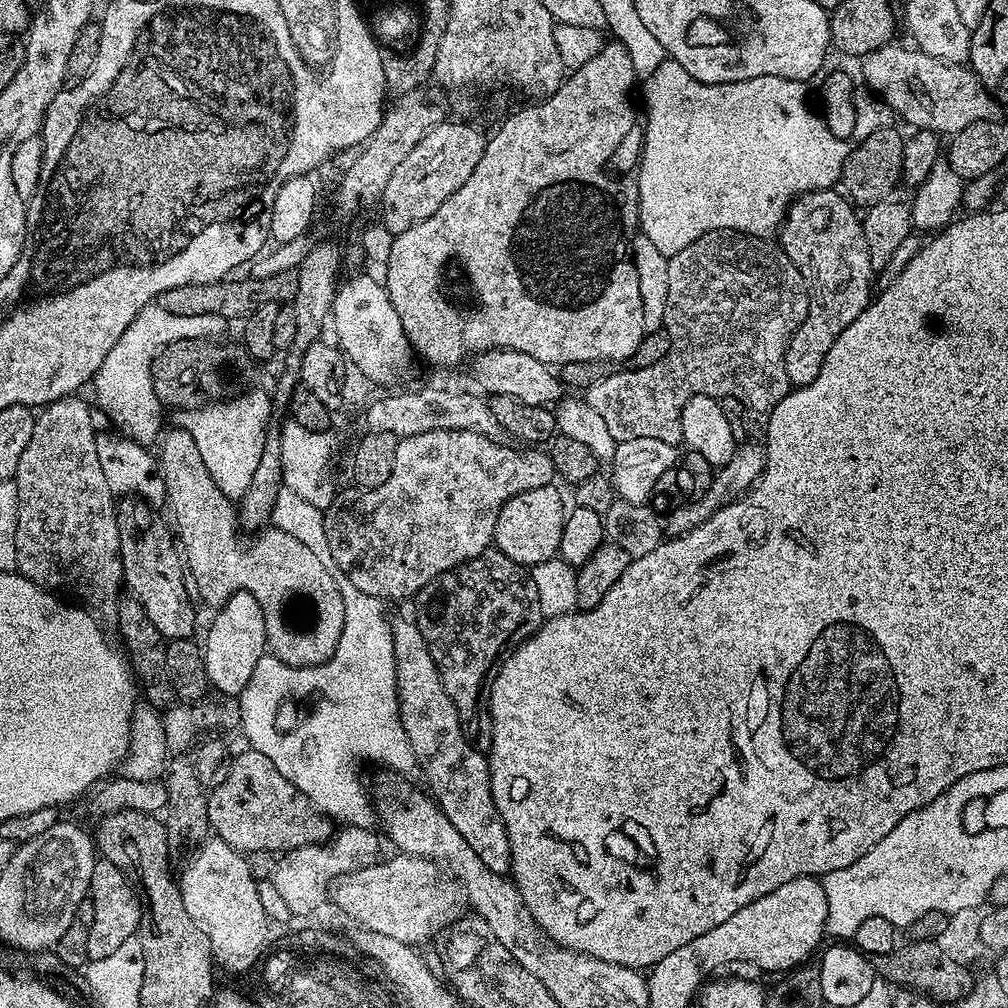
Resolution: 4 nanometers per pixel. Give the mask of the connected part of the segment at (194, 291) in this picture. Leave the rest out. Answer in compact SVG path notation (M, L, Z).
M294 268L281 270L278 274L270 274L268 278L258 278L251 274L245 276L245 280L225 278L215 280L212 284L178 286L174 290L164 293L162 300L170 309L190 309L192 314L201 317L205 315L206 300L211 302L215 310L221 312L226 319L239 321L241 318L249 316L258 306L262 306L262 302L274 302L281 306L288 306L298 294L298 274Z

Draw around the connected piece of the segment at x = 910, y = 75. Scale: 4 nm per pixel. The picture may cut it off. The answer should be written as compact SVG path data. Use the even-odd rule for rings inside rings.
M898 42L888 43L866 54L862 57L862 64L864 64L864 80L872 87L869 89L889 104L901 121L905 120L906 123L913 124L911 126L913 129L928 128L937 134L945 134L944 132L955 134L966 130L966 126L979 120L1001 119L1001 105L996 97L991 96L986 90L986 86L982 86L982 82L971 67L962 64L947 64L938 58L930 58L930 54L921 52L915 46L903 48Z

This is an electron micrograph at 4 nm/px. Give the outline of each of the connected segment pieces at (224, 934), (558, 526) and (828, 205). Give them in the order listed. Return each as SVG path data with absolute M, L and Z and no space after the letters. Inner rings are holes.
M223 842L208 843L201 843L195 849L197 852L189 858L184 873L179 873L178 883L182 894L182 906L186 906L186 914L190 914L190 918L194 918L194 922L202 930L202 934L206 934L206 938L212 947L213 961L221 969L232 974L239 974L238 972L244 972L247 968L255 966L260 951L265 951L268 942L268 933L263 925L266 917L260 911L260 904L262 903L260 884L258 880L252 877L251 866L244 861L247 860L245 853L238 852Z
M556 486L514 494L496 515L495 547L516 564L533 566L551 560L560 551L565 515L564 500Z
M835 187L816 189L796 197L788 205L787 212L778 229L779 247L798 266L808 287L808 313L790 338L784 355L784 365L789 385L801 388L822 370L830 346L862 314L874 296L872 275L874 269L870 262L870 250L866 246L864 226L857 209L850 203L847 195L839 196Z

